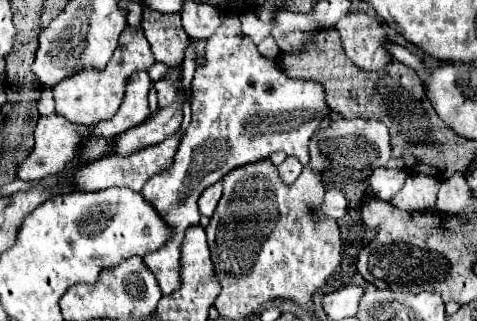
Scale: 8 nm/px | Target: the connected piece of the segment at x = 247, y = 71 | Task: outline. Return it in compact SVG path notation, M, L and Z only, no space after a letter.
M226 19L218 31L206 41L204 49L204 63L196 69L194 79L192 79L192 121L190 127L186 129L184 139L180 141L180 147L176 151L174 163L170 169L164 173L150 177L150 181L144 185L142 195L150 205L158 209L158 213L164 217L166 223L174 227L172 239L158 251L148 253L144 257L146 265L158 279L158 285L162 287L162 295L170 295L172 291L178 289L180 285L180 275L178 275L178 259L180 259L180 243L184 239L184 229L190 225L198 225L200 213L198 213L198 197L200 193L218 183L226 173L230 173L236 167L262 161L274 151L284 151L286 155L292 155L300 159L302 165L308 163L308 141L312 133L316 131L320 117L326 115L328 105L324 101L322 87L314 81L300 81L300 79L290 79L284 75L284 71L278 69L278 65L266 57L262 57L256 49L256 45L250 39L240 39L242 35L238 19Z

